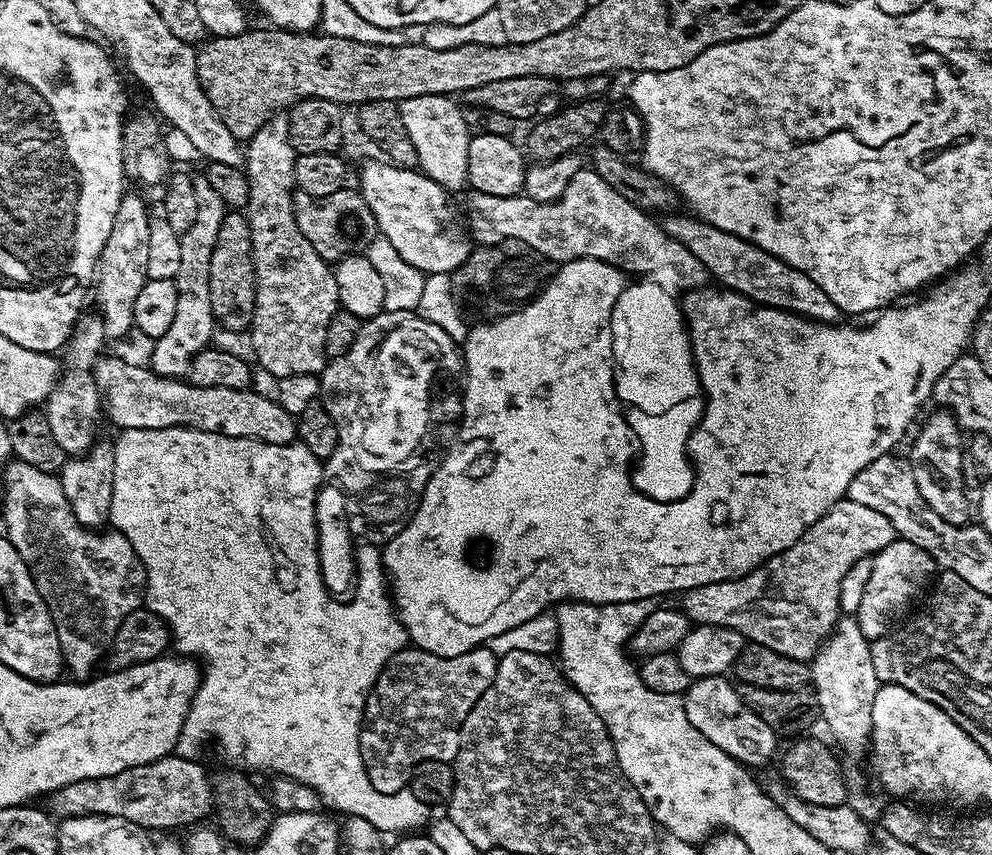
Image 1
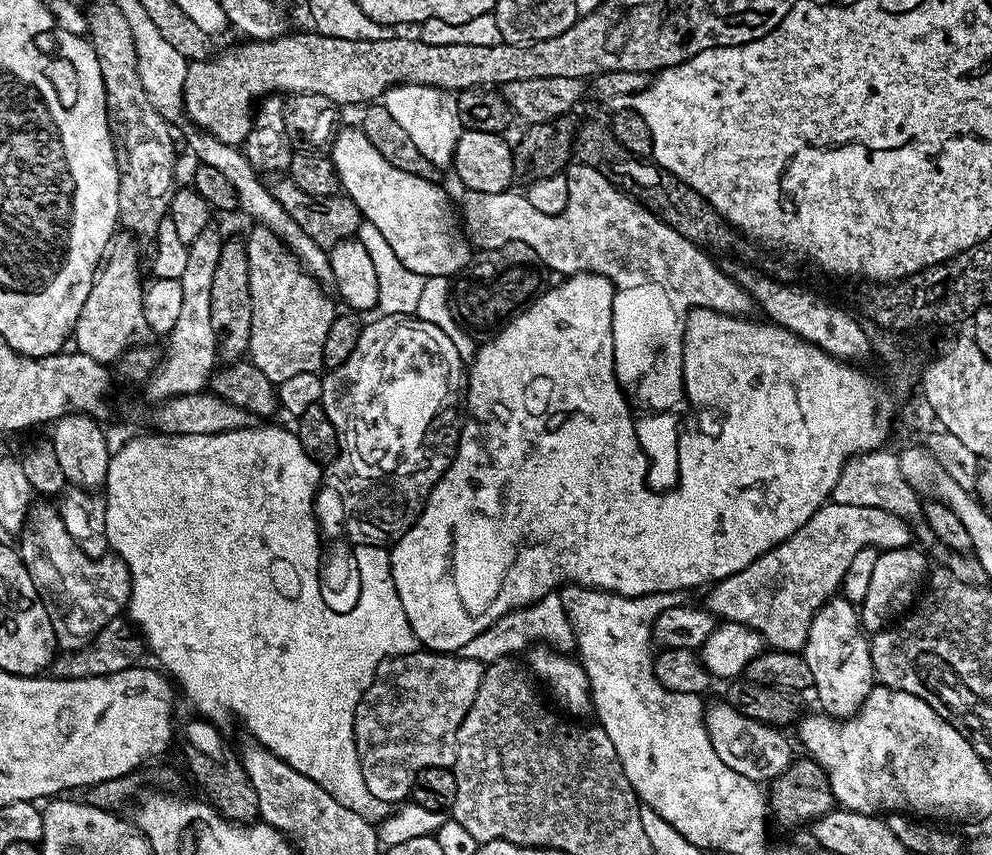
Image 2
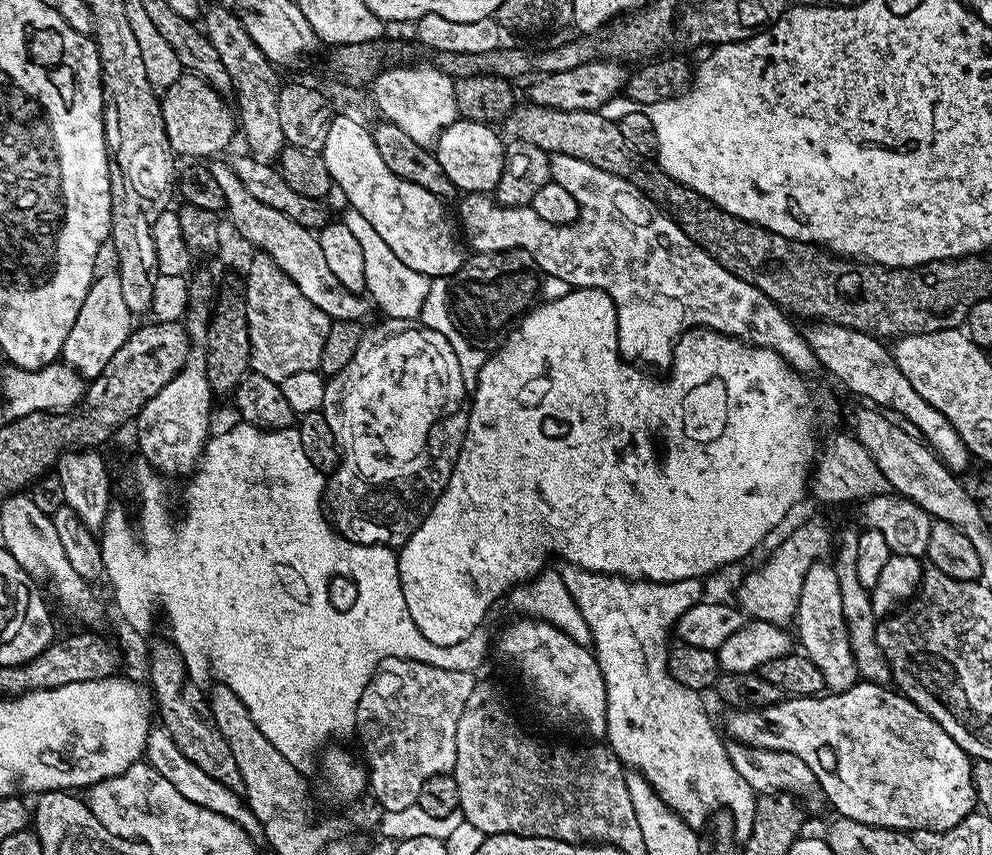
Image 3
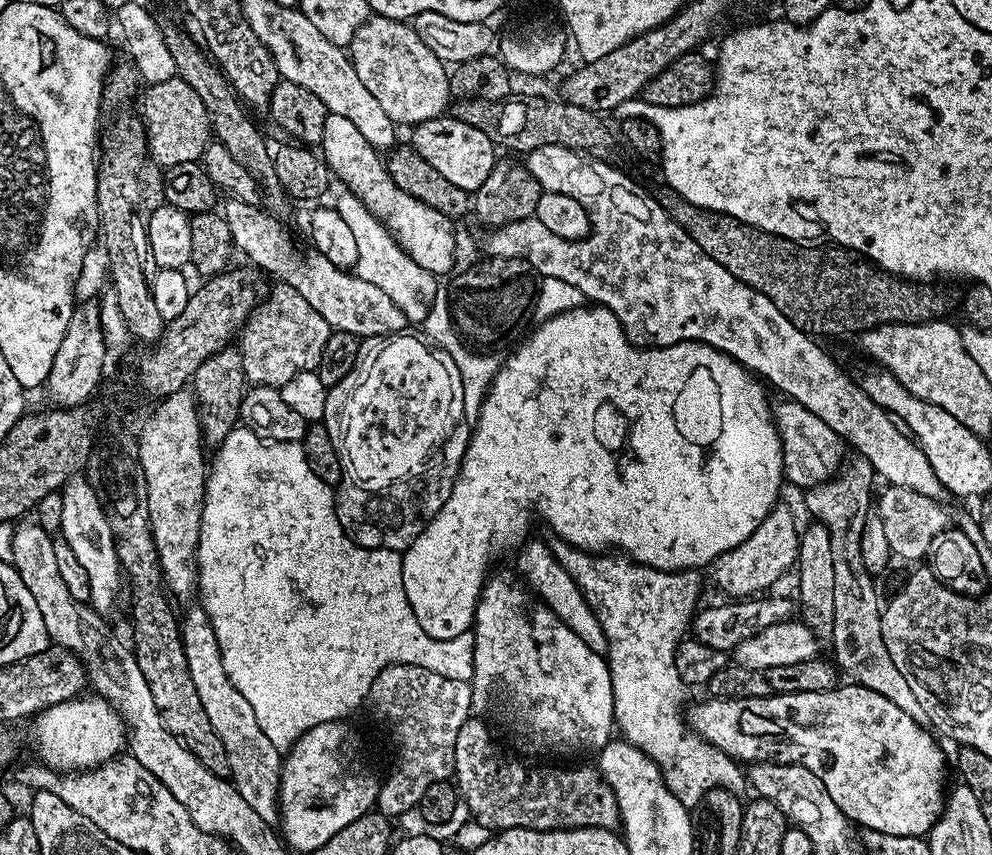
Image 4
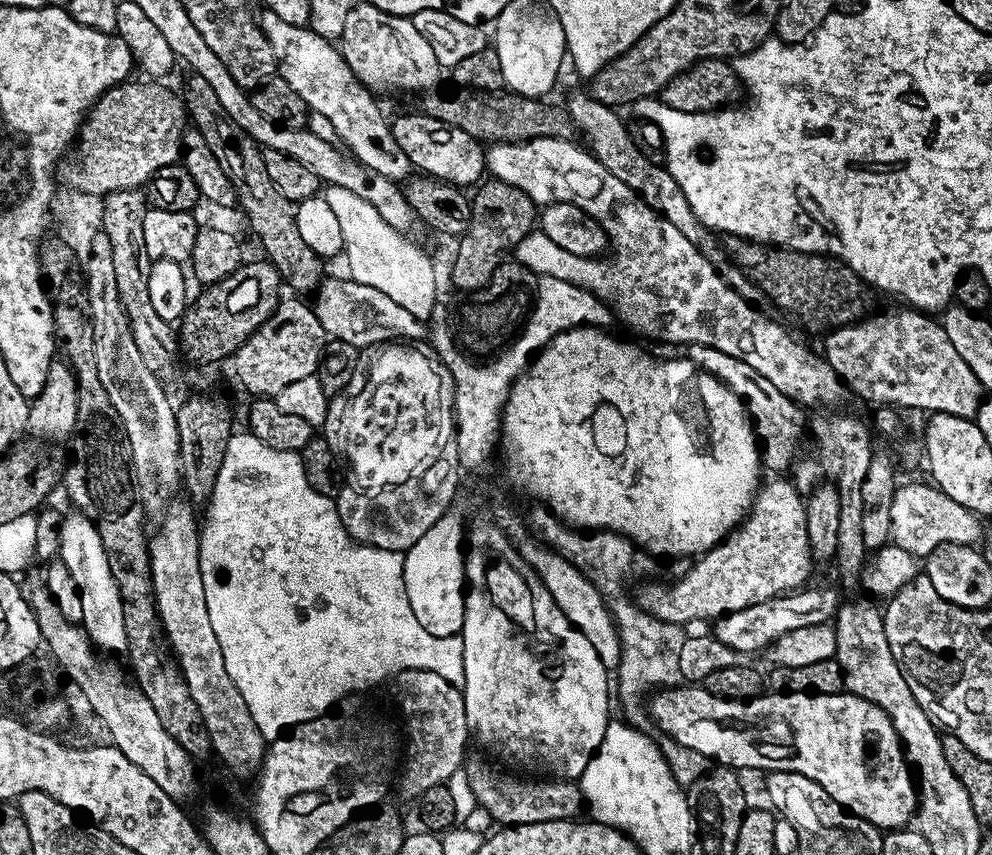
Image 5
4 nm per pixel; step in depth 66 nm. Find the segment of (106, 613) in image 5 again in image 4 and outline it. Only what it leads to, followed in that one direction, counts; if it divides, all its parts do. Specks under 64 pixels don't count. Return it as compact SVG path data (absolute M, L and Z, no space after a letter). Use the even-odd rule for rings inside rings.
M73 474L64 485L62 496L62 518L58 529L62 540L69 544L70 550L89 578L89 601L93 613L108 612L120 596L122 569L116 555L116 540L112 535L109 513L100 505L101 493L92 489L83 475Z

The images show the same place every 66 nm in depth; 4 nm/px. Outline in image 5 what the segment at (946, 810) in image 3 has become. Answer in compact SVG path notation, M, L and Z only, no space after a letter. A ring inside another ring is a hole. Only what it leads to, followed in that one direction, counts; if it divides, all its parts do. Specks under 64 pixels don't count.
M664 686L651 693L647 701L648 712L652 720L668 735L667 739L674 744L681 744L698 754L702 754L705 761L715 762L717 765L733 770L745 770L744 768L761 768L764 774L769 772L797 772L822 786L834 802L838 802L844 809L851 812L853 816L870 822L874 827L881 830L900 830L905 827L908 819L915 817L918 812L918 788L914 783L913 773L906 759L906 753L900 742L900 735L896 733L896 727L892 725L892 719L887 716L878 706L874 706L869 700L863 700L853 696L845 690L838 694L822 694L821 692L778 692L769 691L761 694L753 700L727 700L721 696L710 694L702 686Z

